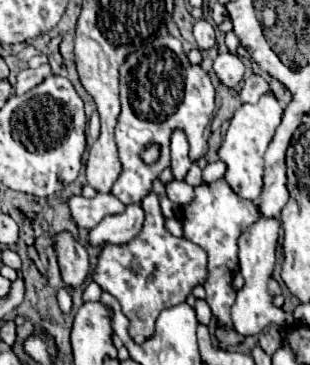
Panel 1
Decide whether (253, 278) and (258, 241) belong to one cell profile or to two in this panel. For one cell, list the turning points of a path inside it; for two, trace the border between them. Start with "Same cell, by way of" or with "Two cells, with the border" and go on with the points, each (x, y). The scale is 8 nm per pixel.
Same cell, by way of (261, 267)

